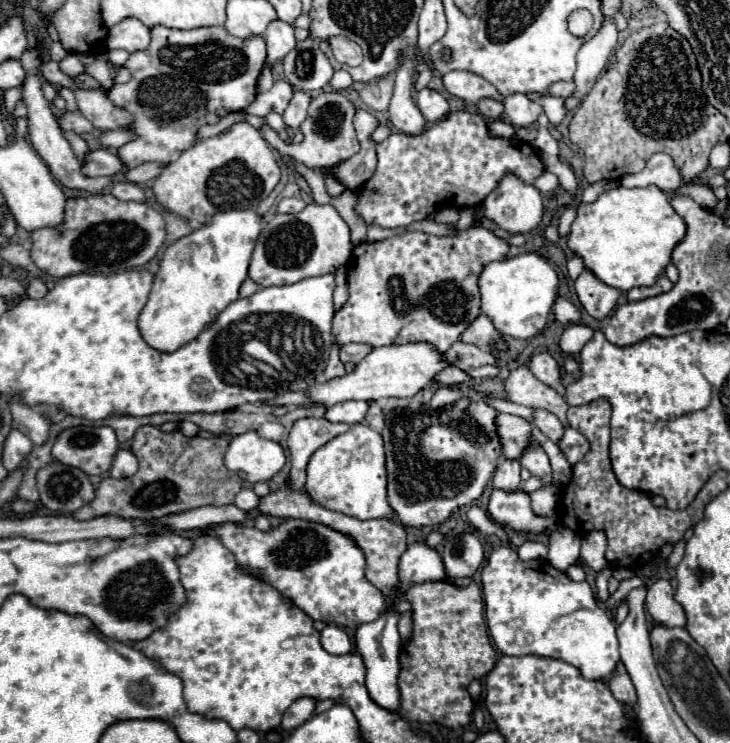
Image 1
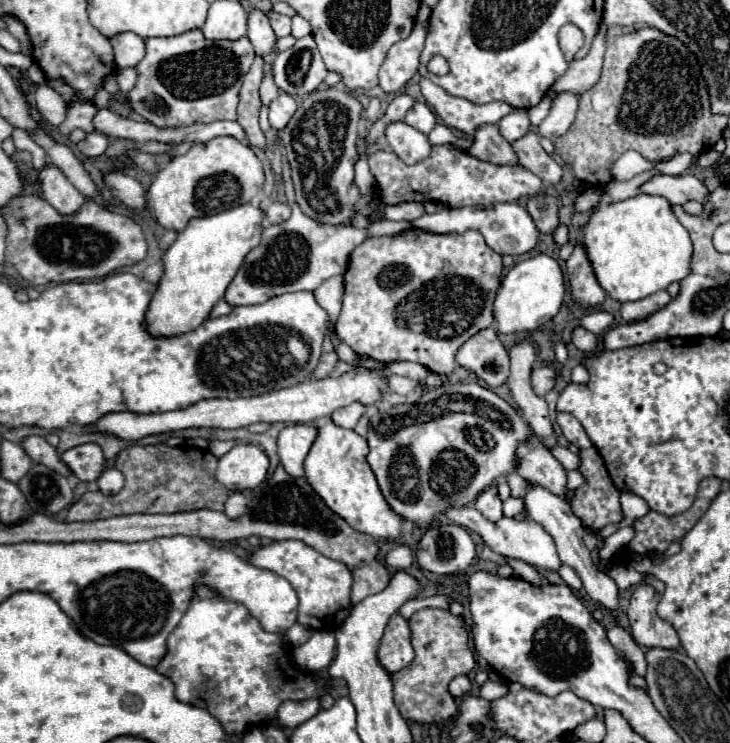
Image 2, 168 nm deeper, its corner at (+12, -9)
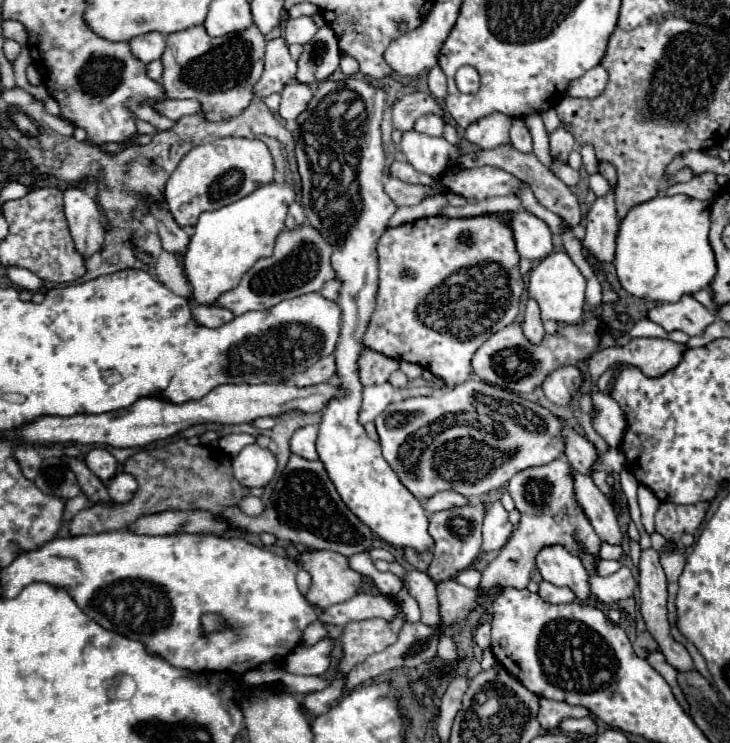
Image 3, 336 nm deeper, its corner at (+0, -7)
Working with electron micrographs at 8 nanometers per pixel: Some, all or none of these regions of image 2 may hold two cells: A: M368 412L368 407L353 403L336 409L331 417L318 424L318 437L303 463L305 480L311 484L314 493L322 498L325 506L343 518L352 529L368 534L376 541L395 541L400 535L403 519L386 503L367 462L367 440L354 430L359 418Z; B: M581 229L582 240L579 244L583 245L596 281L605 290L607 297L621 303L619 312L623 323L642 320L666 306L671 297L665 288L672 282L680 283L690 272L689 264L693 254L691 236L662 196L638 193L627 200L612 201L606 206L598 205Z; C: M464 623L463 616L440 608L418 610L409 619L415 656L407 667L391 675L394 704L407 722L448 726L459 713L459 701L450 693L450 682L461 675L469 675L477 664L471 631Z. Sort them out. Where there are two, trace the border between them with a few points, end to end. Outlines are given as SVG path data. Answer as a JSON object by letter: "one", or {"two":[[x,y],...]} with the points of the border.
{"A":{"two":[[331,417],[337,425],[353,429]]},"B":{"two":[[664,289],[654,291],[640,299],[623,301],[621,303]]},"C":"one"}

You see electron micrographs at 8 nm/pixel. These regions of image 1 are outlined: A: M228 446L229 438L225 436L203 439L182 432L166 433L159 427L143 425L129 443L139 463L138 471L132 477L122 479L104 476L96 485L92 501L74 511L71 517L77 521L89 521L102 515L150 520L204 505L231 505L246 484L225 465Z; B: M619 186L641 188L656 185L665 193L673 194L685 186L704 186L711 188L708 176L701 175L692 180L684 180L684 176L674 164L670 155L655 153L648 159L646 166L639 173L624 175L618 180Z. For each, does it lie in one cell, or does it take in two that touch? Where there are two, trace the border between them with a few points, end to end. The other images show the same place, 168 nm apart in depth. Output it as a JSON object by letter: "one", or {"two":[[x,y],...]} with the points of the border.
{"A":"one","B":"one"}

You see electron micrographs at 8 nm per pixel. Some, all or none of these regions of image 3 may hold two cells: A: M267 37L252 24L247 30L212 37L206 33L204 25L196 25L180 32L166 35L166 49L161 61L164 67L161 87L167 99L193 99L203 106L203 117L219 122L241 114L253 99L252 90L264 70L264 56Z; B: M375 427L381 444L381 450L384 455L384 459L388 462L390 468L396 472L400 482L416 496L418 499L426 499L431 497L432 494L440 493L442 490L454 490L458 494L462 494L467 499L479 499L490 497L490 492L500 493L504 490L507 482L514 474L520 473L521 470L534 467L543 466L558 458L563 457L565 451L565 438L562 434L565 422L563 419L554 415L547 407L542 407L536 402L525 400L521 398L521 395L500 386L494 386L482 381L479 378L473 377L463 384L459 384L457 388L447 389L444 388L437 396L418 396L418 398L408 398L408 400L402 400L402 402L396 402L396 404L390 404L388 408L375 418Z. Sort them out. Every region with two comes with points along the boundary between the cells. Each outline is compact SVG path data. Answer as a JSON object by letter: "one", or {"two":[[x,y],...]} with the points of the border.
{"A":"one","B":"one"}

